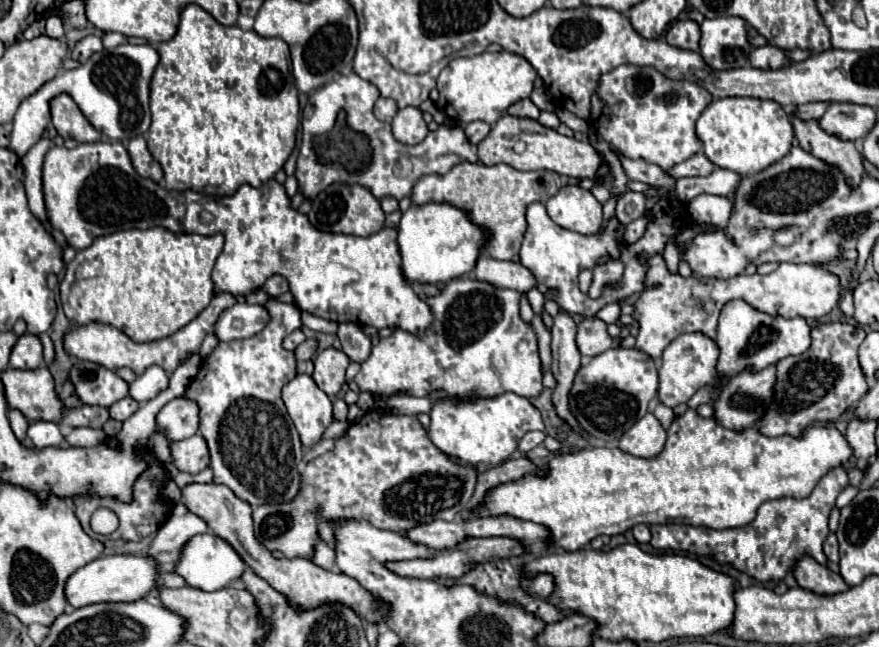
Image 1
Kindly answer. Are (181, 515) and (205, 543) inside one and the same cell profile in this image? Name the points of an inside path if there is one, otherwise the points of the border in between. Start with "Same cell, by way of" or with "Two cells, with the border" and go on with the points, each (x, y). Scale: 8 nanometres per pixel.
Two cells, with the border (187, 585), (186, 580), (175, 571), (182, 556), (184, 546), (194, 536), (205, 534), (209, 531)

